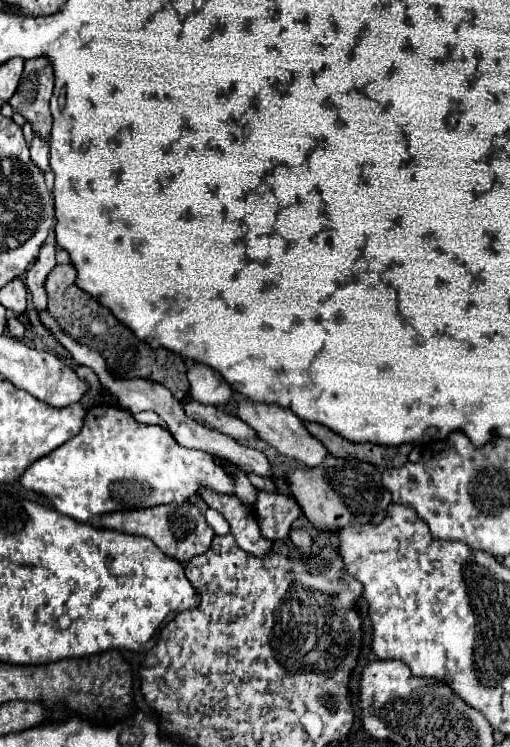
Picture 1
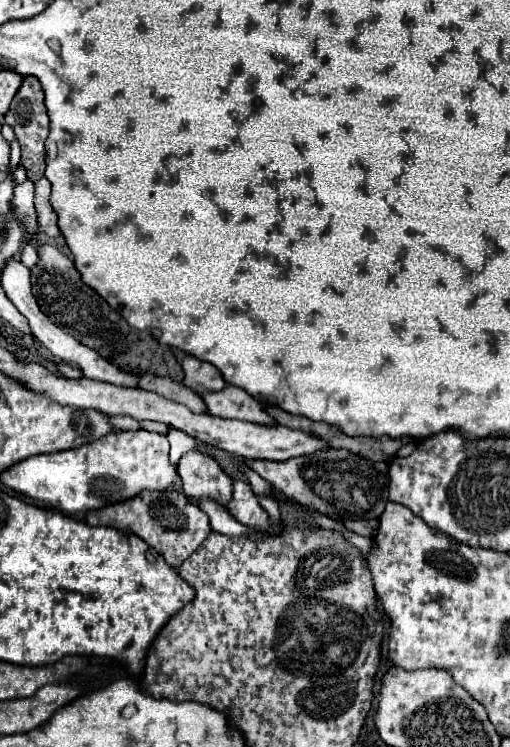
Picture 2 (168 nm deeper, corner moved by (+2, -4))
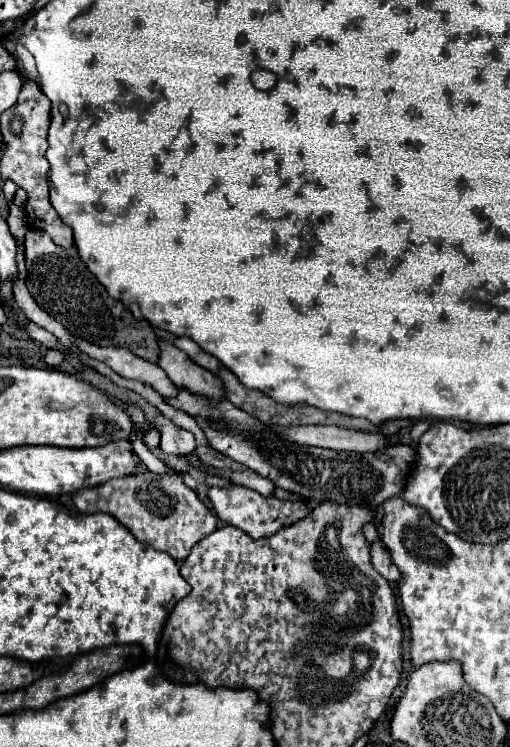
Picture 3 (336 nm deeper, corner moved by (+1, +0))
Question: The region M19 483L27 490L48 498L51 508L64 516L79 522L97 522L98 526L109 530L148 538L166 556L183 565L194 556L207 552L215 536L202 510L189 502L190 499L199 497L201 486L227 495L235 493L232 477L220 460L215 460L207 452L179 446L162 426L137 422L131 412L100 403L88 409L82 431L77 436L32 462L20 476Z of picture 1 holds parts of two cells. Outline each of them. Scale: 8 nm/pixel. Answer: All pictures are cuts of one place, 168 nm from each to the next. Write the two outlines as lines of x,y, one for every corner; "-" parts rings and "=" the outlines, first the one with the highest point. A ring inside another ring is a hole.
100,403
95,406
91,406
90,409
88,409
82,431
79,432
77,436
74,436
74,438
68,440
68,442
65,442
62,446
57,447
53,452
50,452
50,454
46,454
46,456
42,456
42,458
38,458
38,460
32,462
30,467
26,468
22,473
22,476
20,476
19,483
27,490
33,490
43,497
48,498
51,508
61,512
64,516
69,516
73,520
78,520
79,522
88,522
93,524
98,522
99,517
109,514
110,512
137,510
139,508
148,508
160,504
183,503
190,501
194,496
199,497
199,487
201,486
227,495
233,495
235,493
235,484
233,483
232,477
230,477
226,470
224,470
220,460
215,460
215,458
207,454
207,452
179,446
179,444
174,441
172,434
162,426
137,422
131,412
127,412
126,410
115,406
101,405
=
189,501
160,504
137,510
110,512
99,517
97,524
109,530
119,530
119,532
126,534
148,538
166,556
174,558
183,565
194,556
207,552
215,536
214,530
208,525
205,515
202,514
202,510

